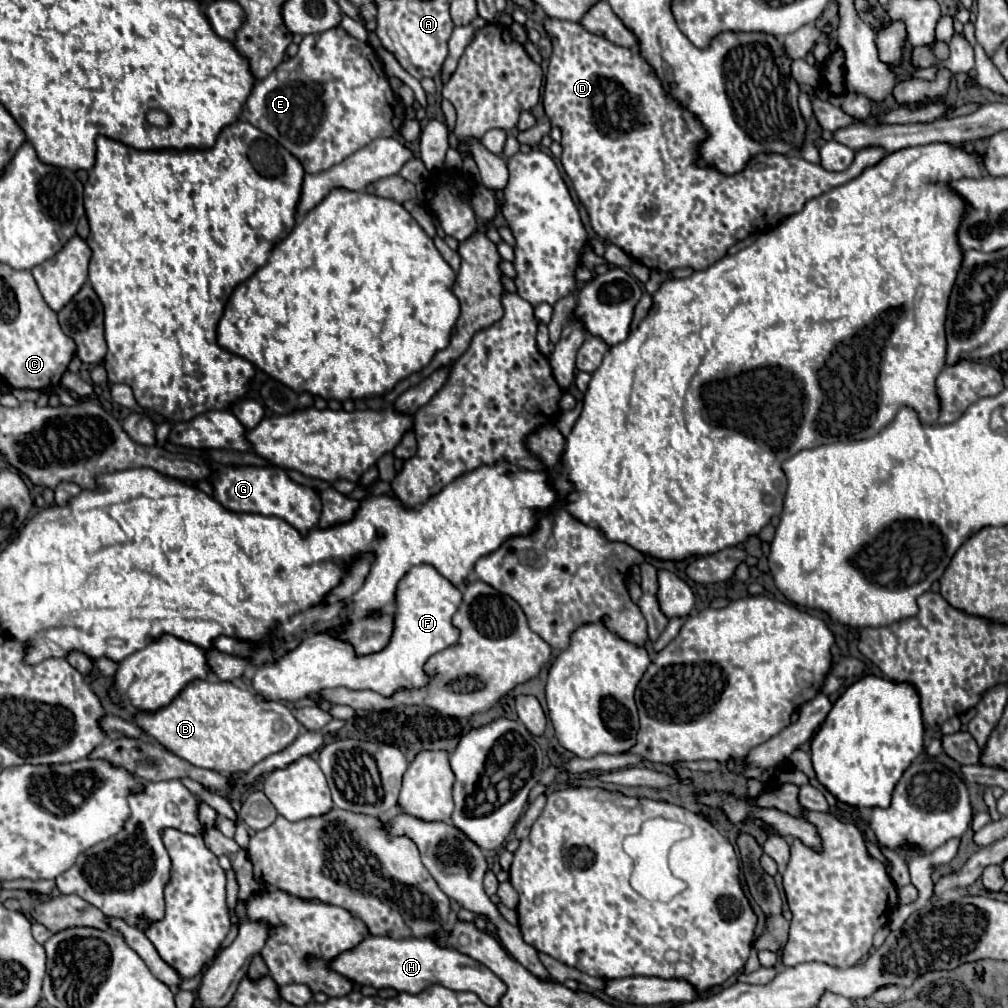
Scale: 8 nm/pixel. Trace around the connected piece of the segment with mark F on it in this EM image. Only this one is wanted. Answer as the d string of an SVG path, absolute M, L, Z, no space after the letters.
M428 564L414 566L402 578L402 584L398 584L394 636L382 652L354 656L354 648L350 648L350 644L342 644L322 632L310 634L302 638L302 644L296 650L288 652L274 664L260 664L252 678L252 690L270 702L298 702L302 698L314 698L326 688L374 690L384 698L392 698L402 688L428 688L434 676L424 670L424 664L434 654L454 646L460 638L460 630L452 624L452 616L456 614L460 602L462 592L434 568Z

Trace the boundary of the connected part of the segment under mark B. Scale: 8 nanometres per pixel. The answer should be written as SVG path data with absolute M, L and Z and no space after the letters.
M214 680L190 682L166 708L154 714L138 712L136 722L172 754L222 774L252 768L266 756L284 750L300 734L300 724L286 704L266 704L250 690Z

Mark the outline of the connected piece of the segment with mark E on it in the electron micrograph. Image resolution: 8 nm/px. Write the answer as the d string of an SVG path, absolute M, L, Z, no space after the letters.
M340 26L330 32L304 36L296 56L286 58L270 76L258 80L244 104L242 118L292 152L306 172L318 174L370 144L380 136L394 136L404 120L404 108L394 96L374 48L346 34Z

